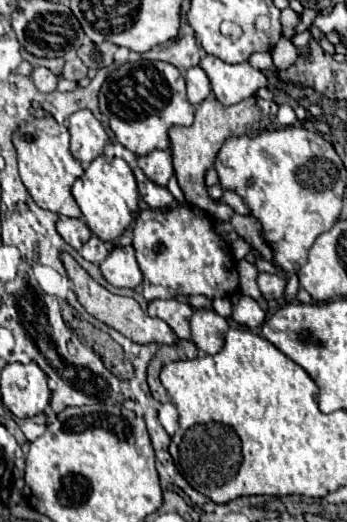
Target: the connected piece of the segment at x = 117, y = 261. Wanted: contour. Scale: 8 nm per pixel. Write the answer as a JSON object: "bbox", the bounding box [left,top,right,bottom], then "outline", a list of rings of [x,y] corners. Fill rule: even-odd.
{"bbox":[100,246,142,288],"outline":[[[114,246],[100,264],[104,278],[116,288],[136,288],[142,282],[142,270],[132,246]]]}

